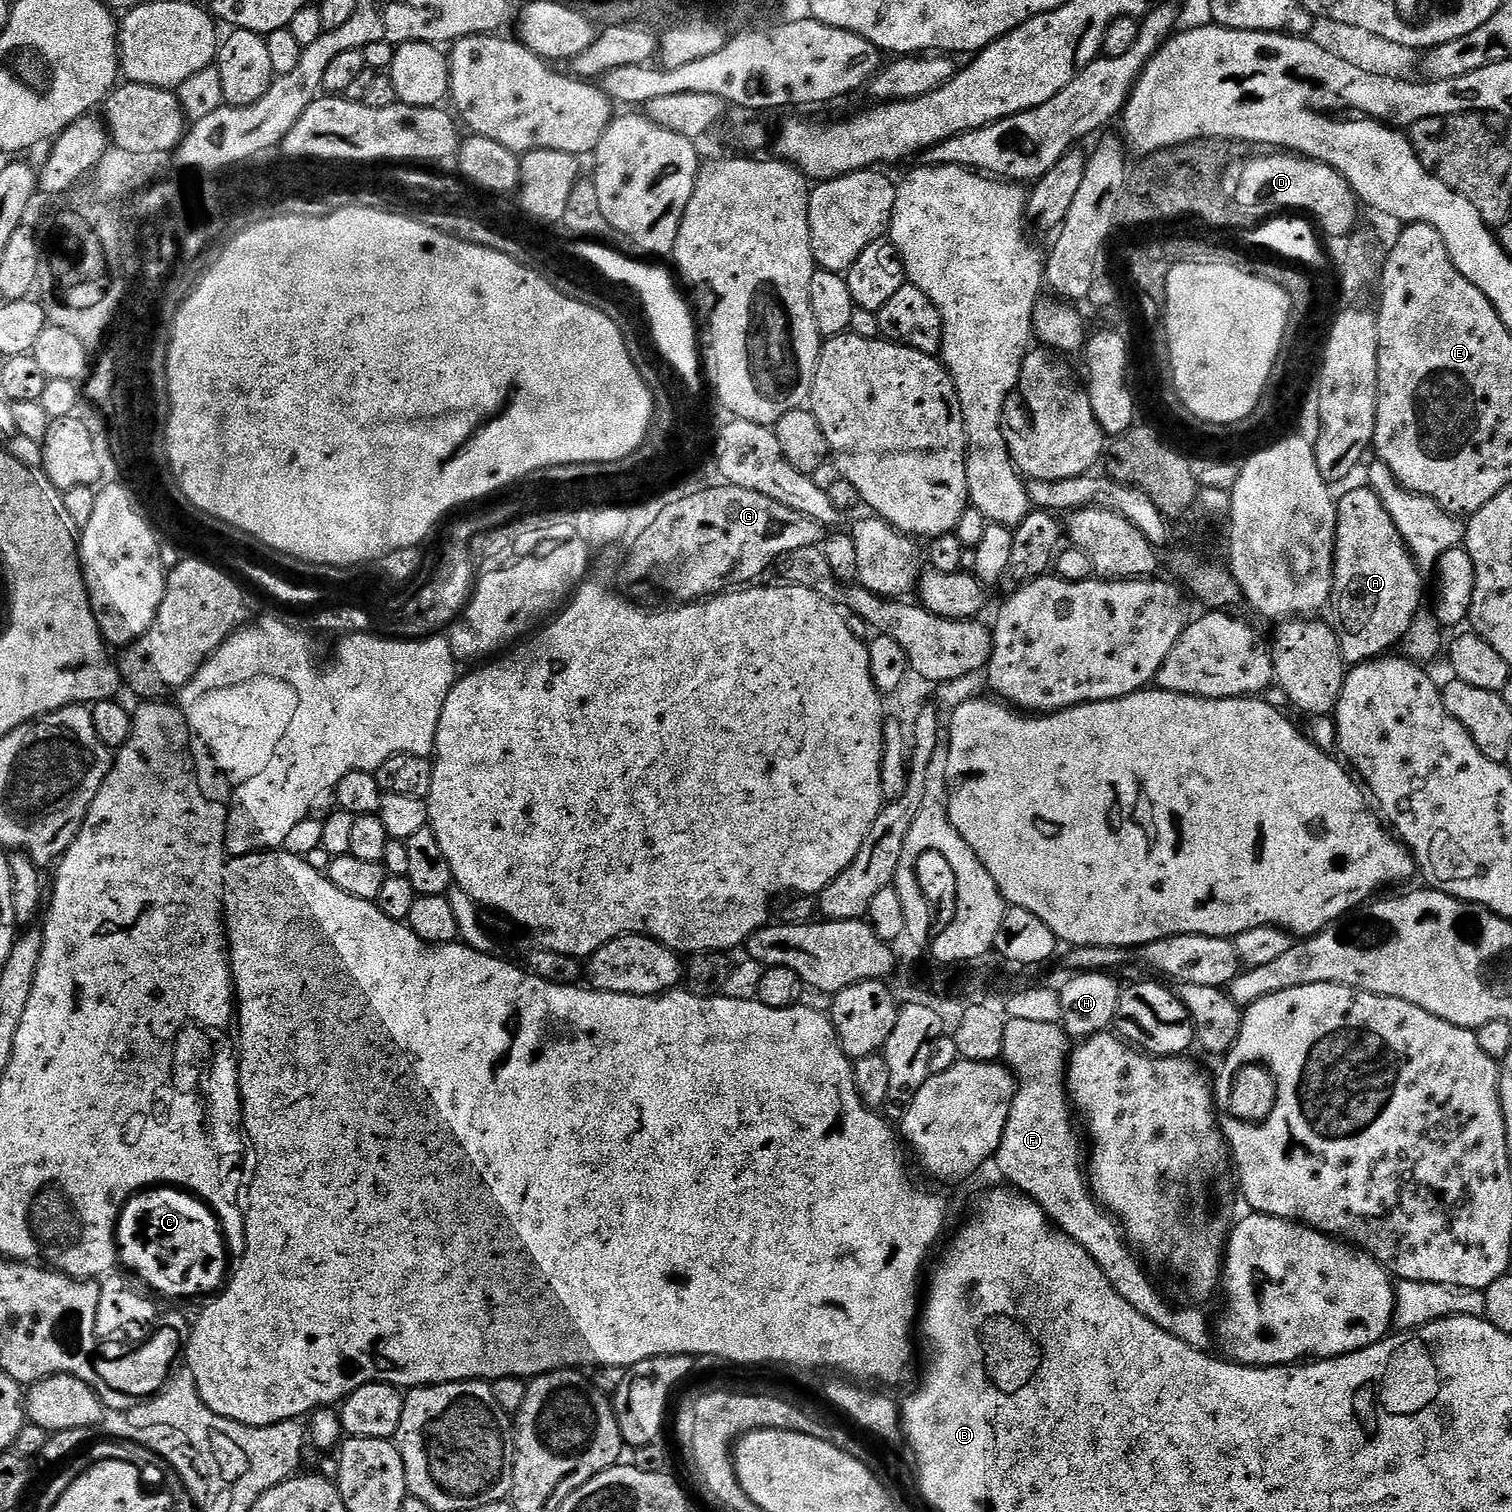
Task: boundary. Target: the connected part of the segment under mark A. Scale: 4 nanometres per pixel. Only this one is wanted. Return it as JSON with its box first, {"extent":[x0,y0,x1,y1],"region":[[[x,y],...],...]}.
{"extent":[1330,486,1422,666],"region":[[[1361,486],[1352,488],[1344,497],[1339,497],[1336,505],[1336,549],[1330,608],[1331,611],[1336,611],[1334,627],[1336,636],[1340,639],[1340,654],[1345,665],[1355,666],[1365,660],[1375,660],[1403,641],[1422,608],[1420,579],[1422,573],[1416,566],[1416,560],[1404,545],[1390,514],[1386,514],[1386,506],[1382,506],[1378,494],[1367,486]]]}

